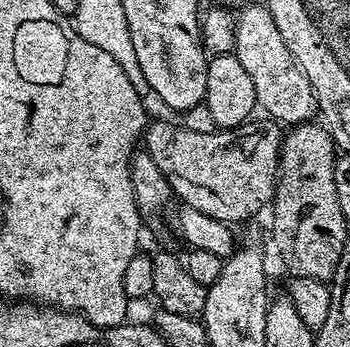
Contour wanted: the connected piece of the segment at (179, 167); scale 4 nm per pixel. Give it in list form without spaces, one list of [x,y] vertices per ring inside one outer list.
[[[251,121],[240,127],[217,129],[212,132],[193,132],[183,125],[174,123],[151,122],[144,132],[144,150],[160,165],[160,173],[170,183],[170,190],[175,196],[182,198],[185,206],[196,209],[200,213],[208,213],[208,217],[216,217],[216,221],[238,225],[241,219],[250,219],[262,206],[273,200],[275,176],[278,174],[278,156],[282,149],[283,128],[277,122]]]

